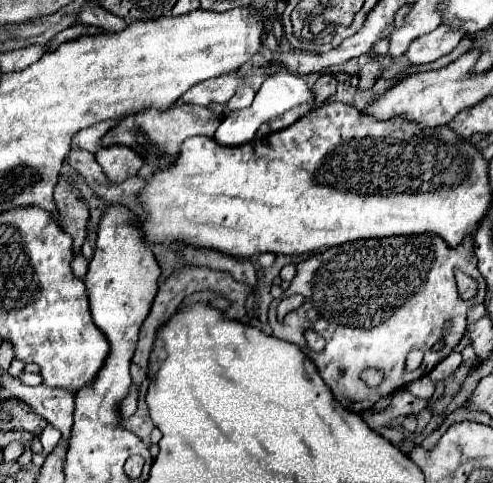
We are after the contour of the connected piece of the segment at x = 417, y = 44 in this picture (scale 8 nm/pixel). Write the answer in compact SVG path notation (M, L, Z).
M439 26L437 30L415 38L407 48L409 64L433 62L449 54L459 44L461 38L463 38L463 32L455 32L449 26Z

